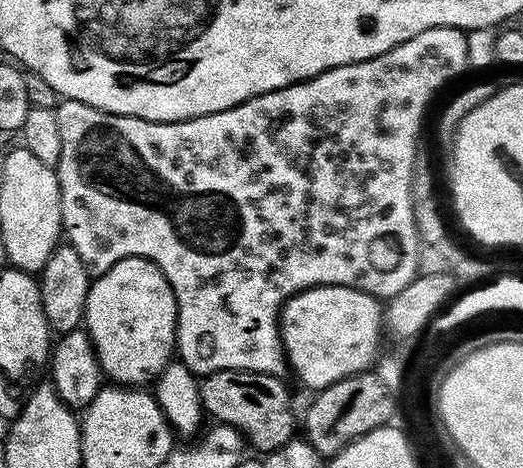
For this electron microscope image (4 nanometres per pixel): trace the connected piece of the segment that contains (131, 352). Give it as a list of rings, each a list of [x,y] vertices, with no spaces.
[[[126,258],[113,264],[109,272],[98,275],[92,281],[89,296],[85,300],[83,326],[91,338],[104,375],[112,383],[128,388],[143,388],[154,383],[159,373],[173,361],[176,353],[175,329],[178,311],[169,280],[165,280],[162,272],[148,258]]]

